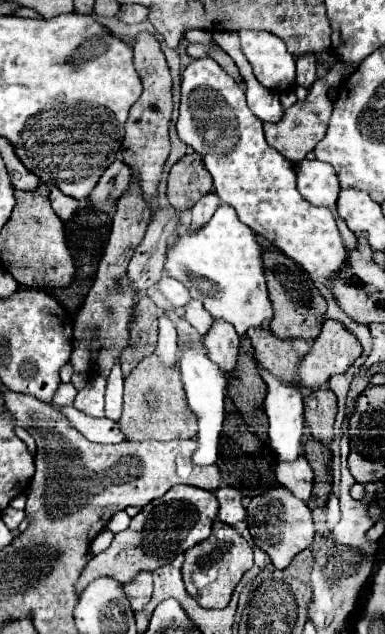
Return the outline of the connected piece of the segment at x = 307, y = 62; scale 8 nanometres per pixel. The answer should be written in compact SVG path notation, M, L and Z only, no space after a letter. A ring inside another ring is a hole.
M305 54L297 58L297 86L311 90L317 80L317 58L313 54Z

